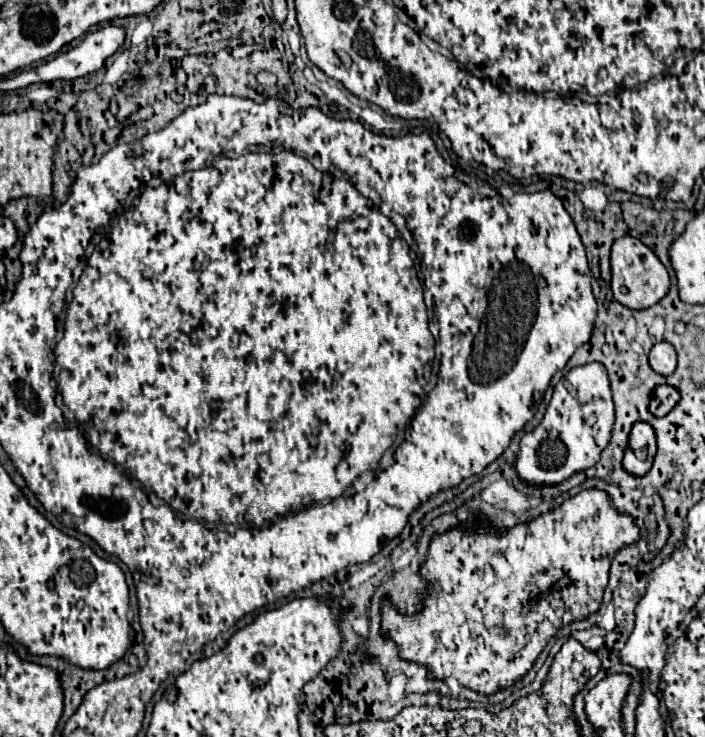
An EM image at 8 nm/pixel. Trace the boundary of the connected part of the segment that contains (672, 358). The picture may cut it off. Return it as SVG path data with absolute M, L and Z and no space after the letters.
M657 342L649 352L649 366L661 376L673 374L673 370L677 368L675 348L667 342Z

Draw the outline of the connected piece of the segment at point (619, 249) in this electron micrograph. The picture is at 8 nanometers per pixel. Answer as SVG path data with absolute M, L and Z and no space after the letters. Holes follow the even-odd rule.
M633 236L617 238L611 246L611 290L617 302L631 310L643 310L653 304L657 304L669 288L669 274L665 266L659 262L659 258L653 254L651 248L647 248L643 242L639 242ZM621 288L627 288L623 294Z

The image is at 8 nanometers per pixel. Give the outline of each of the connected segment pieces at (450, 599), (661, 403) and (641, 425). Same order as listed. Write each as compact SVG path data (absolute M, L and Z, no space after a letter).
M583 490L577 496L565 500L559 508L555 508L555 510L551 510L547 514L541 514L537 520L527 522L527 524L517 524L507 534L495 534L491 528L485 528L485 526L477 528L475 532L467 532L463 528L449 530L449 532L445 532L441 536L435 536L431 540L427 562L421 566L421 574L431 584L431 592L429 592L429 596L423 602L423 610L419 614L415 614L415 616L401 616L401 614L395 612L391 602L385 600L383 602L383 610L381 610L381 630L391 640L397 642L397 646L401 650L401 656L405 660L429 666L429 672L431 672L433 678L457 678L463 686L467 686L467 688L471 688L471 690L475 690L479 694L493 694L499 688L513 686L517 680L521 680L531 670L535 658L541 654L541 650L545 648L547 640L551 636L555 636L561 626L571 624L575 620L583 620L589 614L599 610L601 598L603 598L603 590L605 590L607 580L609 580L609 566L611 566L613 556L621 550L621 546L635 544L637 540L639 540L639 528L633 524L633 520L629 516L617 514L617 510L609 502L609 496L605 492L601 492L601 490Z
M669 384L655 386L651 400L649 400L649 412L657 418L665 416L675 408L677 402L679 402L679 392L673 386L669 386Z
M637 422L629 434L629 446L623 454L623 468L633 476L643 476L653 466L655 456L655 430L647 422Z

